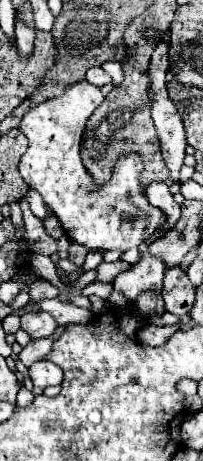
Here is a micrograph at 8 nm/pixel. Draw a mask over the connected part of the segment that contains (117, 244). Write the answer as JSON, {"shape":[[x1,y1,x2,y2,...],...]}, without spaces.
{"shape":[[87,80,67,86,63,96,51,98,27,112,19,130,27,136,29,148,19,160,19,174,27,186,35,188,53,208,69,240,75,240,89,250,129,250,143,242,163,226,165,214,151,206,143,194,141,172,143,162,137,154,121,154,113,166,113,178,105,184,95,184,79,158,79,140,89,116,103,102,103,94]]}

